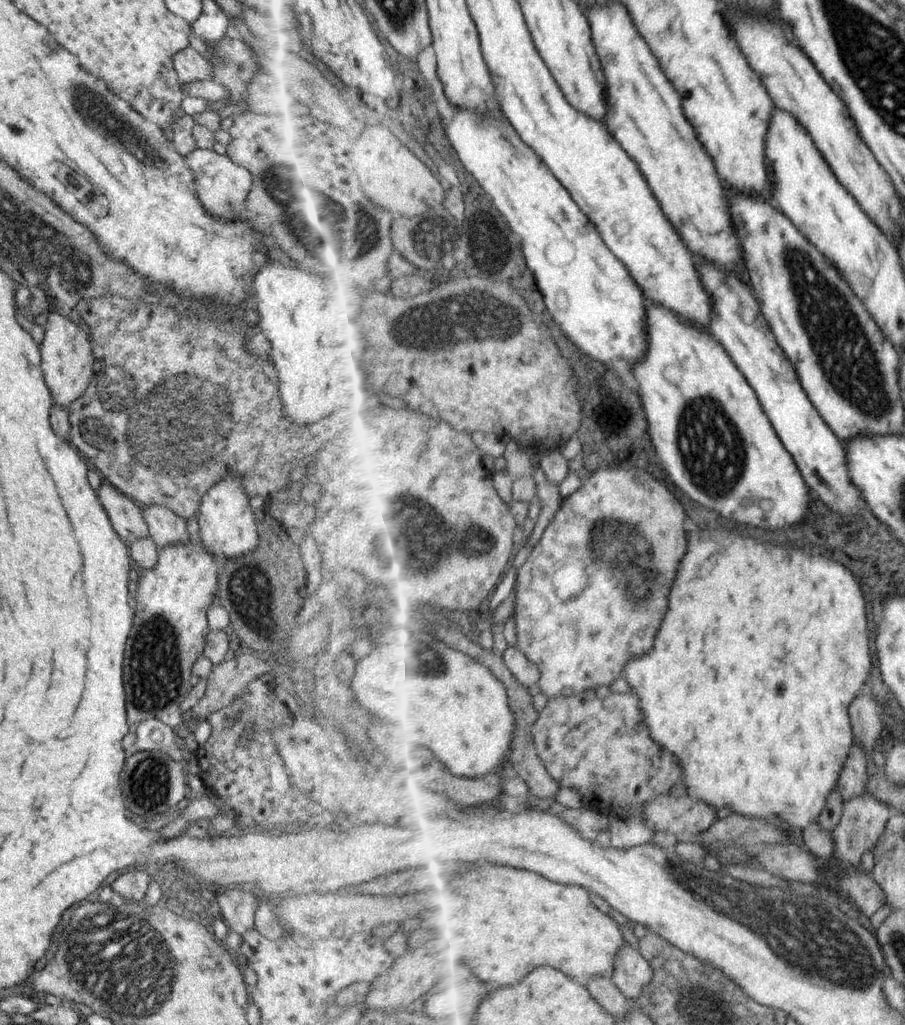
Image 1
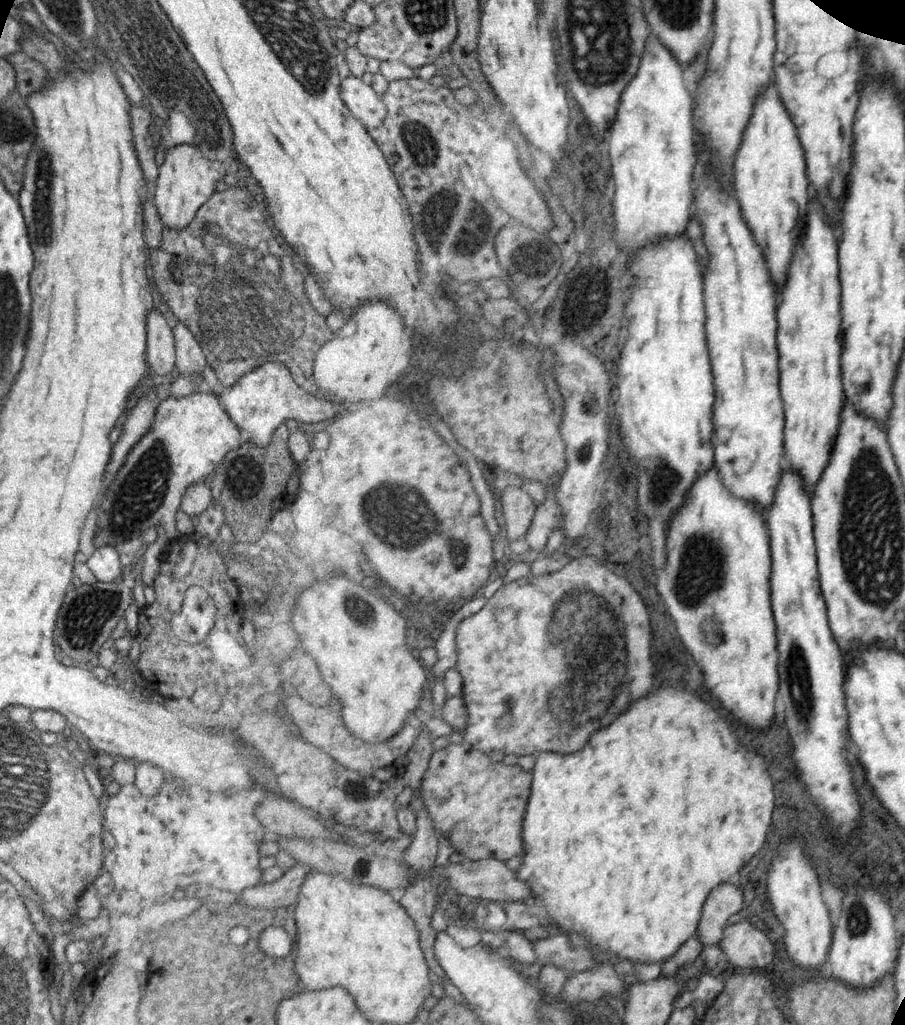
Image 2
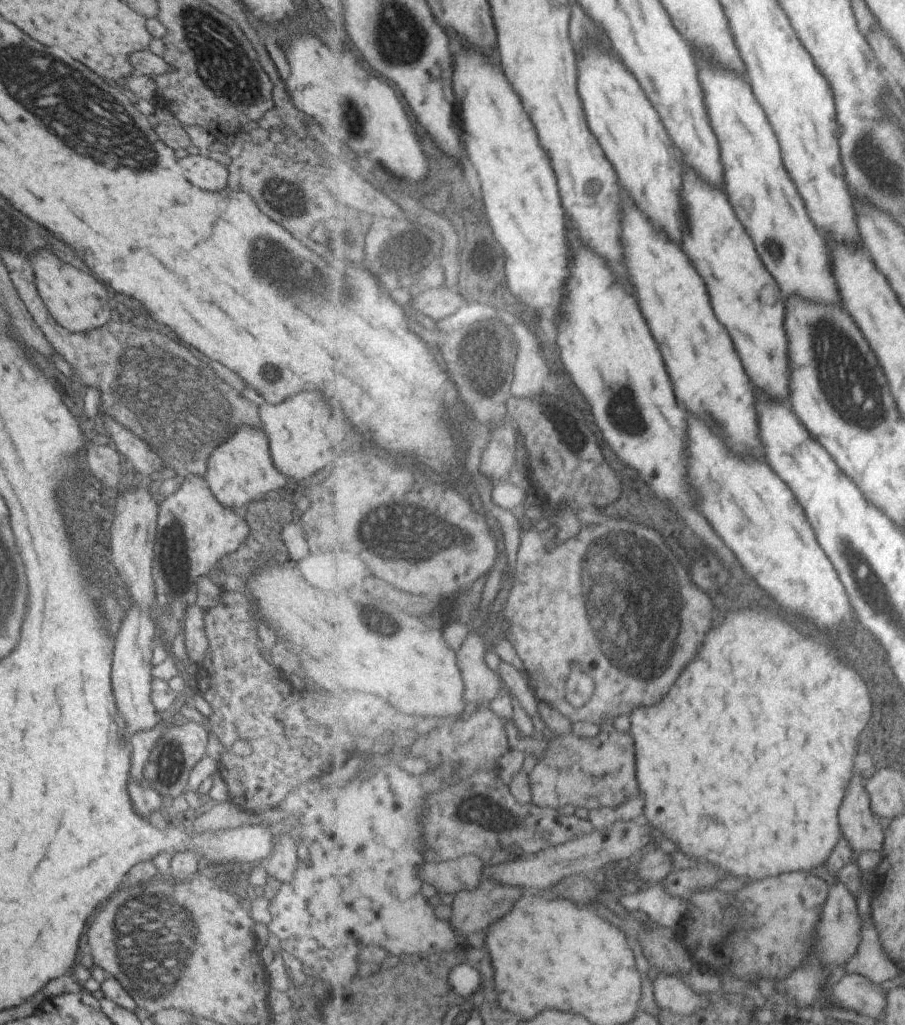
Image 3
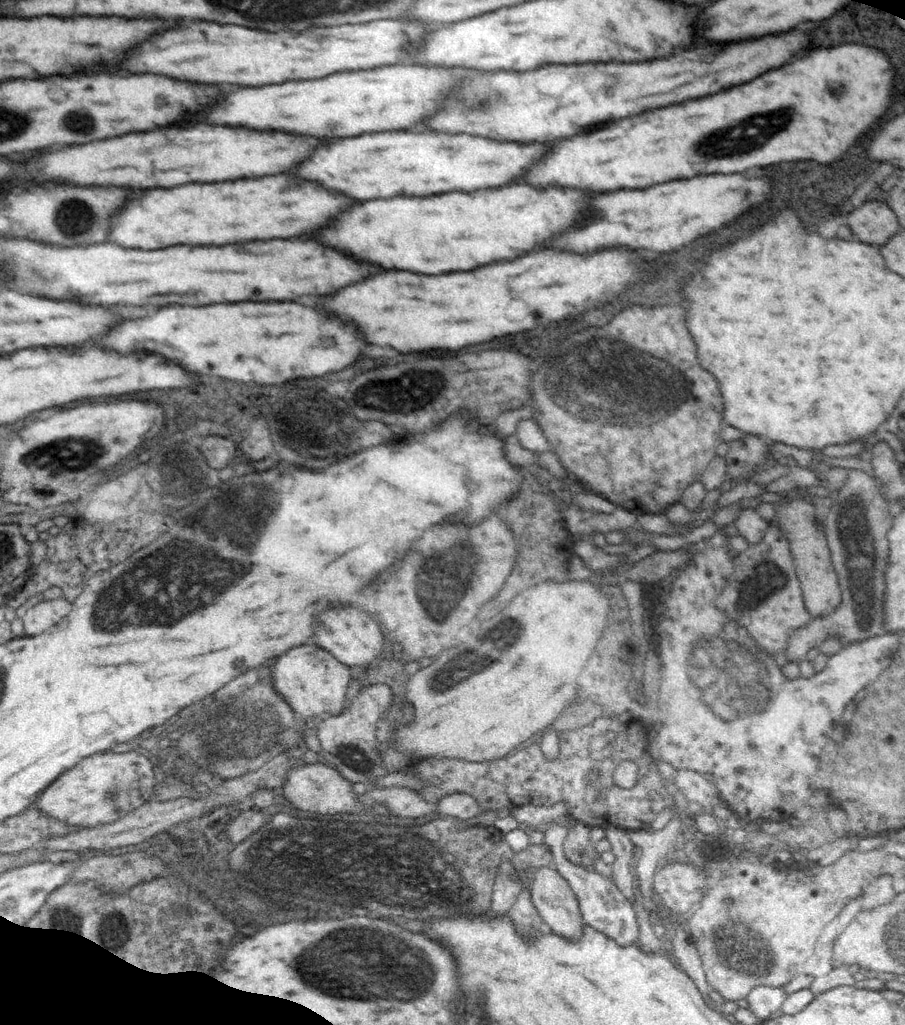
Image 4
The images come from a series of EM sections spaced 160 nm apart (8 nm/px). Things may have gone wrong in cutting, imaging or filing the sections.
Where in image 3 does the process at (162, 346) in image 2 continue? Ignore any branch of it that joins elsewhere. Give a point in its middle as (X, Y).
(103, 462)

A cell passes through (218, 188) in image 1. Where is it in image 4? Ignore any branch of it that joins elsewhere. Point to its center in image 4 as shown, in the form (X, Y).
(44, 616)

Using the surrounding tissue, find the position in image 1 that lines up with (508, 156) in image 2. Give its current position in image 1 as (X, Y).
(368, 148)

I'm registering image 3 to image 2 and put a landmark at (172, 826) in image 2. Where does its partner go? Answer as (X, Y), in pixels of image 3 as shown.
(327, 914)

